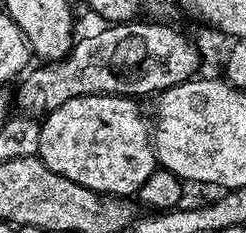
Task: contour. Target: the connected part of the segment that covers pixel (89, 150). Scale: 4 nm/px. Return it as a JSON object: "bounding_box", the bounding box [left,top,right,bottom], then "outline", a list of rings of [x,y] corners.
{"bounding_box":[40,96,158,197],"outline":[[[79,96],[70,98],[41,123],[40,161],[54,174],[78,182],[95,192],[131,197],[158,166],[154,132],[131,96]]]}

